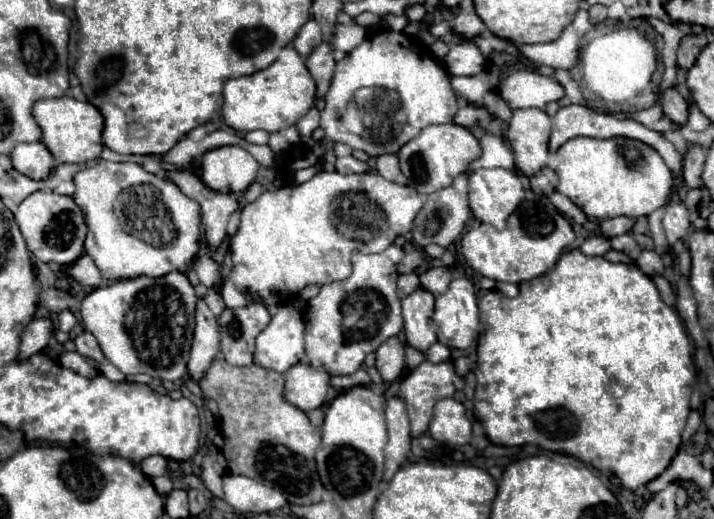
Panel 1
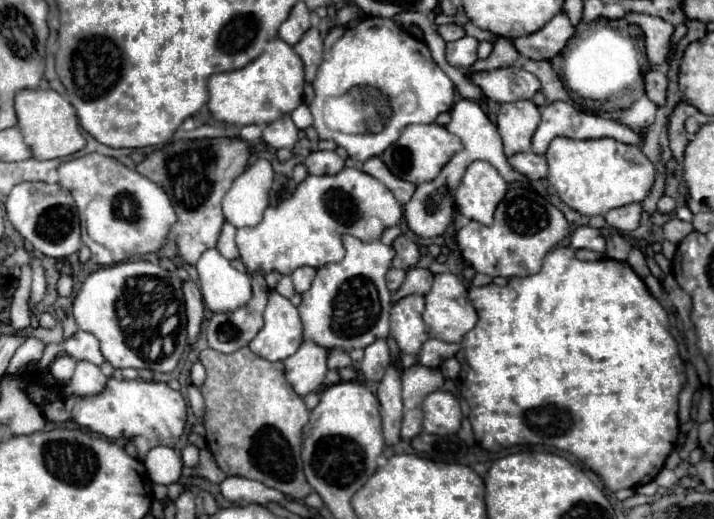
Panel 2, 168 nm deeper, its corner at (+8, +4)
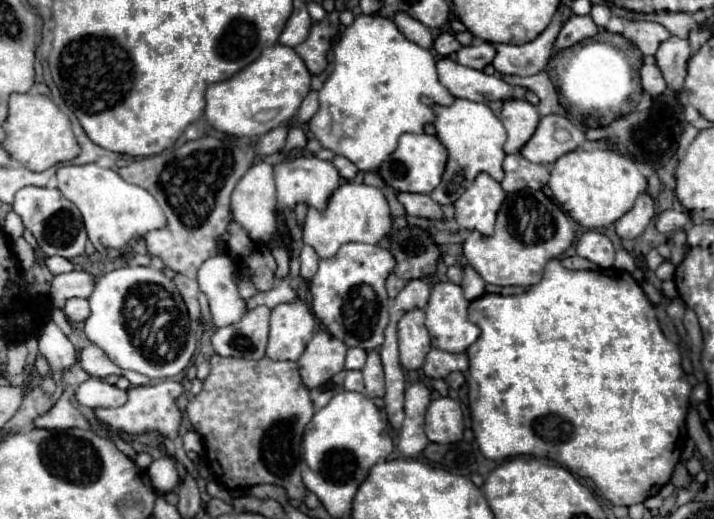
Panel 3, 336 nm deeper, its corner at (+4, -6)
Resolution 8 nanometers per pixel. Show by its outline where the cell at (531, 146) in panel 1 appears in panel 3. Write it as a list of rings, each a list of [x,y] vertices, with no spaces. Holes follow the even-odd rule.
[[[510,98],[502,106],[500,122],[504,124],[504,128],[508,132],[504,152],[514,154],[530,140],[530,134],[534,134],[534,126],[538,126],[540,114],[538,114],[536,106],[532,106],[528,100]]]

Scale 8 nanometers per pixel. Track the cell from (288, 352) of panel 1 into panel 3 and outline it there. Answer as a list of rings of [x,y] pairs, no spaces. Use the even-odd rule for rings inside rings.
[[[306,300],[282,302],[270,316],[270,338],[266,356],[274,360],[298,360],[306,342],[314,336],[316,316]]]

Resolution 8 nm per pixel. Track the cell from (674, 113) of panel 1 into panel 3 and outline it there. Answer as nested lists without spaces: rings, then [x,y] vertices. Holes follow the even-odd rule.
[[[644,64],[640,68],[640,80],[642,80],[644,92],[648,92],[650,96],[658,96],[658,94],[666,92],[666,88],[668,88],[664,82],[664,76],[656,64]]]

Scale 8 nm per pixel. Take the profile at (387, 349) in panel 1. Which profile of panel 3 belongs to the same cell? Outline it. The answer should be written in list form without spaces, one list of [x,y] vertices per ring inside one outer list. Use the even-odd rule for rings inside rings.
[[[378,352],[368,354],[362,374],[364,374],[364,384],[366,384],[366,396],[382,398],[384,396],[384,370],[382,370],[382,360]]]

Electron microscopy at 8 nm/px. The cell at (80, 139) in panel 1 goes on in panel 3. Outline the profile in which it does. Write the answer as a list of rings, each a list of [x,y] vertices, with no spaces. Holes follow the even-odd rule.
[[[10,94],[8,100],[8,118],[2,124],[6,138],[2,148],[18,164],[26,166],[32,172],[48,170],[54,164],[70,162],[80,154],[80,146],[74,138],[72,124],[64,112],[44,94]]]

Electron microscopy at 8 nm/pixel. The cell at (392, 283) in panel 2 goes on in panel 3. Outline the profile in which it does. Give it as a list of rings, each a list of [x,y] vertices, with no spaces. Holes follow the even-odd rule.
[[[390,274],[388,280],[386,280],[386,290],[388,290],[388,296],[390,296],[390,298],[396,298],[398,292],[400,292],[404,286],[406,286],[406,282],[404,282],[402,278],[398,278],[396,274]]]

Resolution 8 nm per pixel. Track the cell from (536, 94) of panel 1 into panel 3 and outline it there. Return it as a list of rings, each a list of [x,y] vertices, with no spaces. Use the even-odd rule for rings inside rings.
[[[452,58],[438,60],[436,70],[440,84],[456,98],[470,98],[474,102],[524,98],[524,88],[510,88],[498,76],[488,76],[482,70],[462,66]]]

